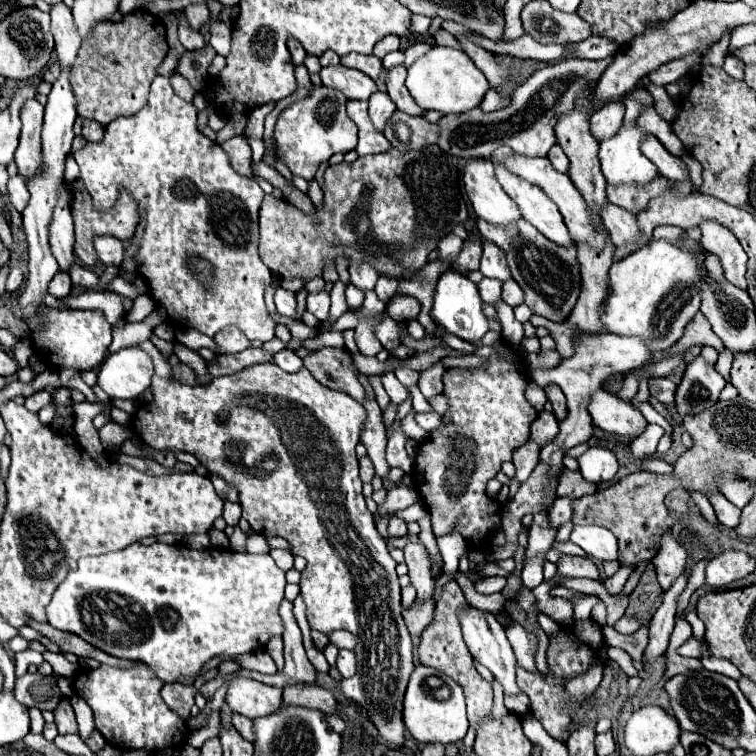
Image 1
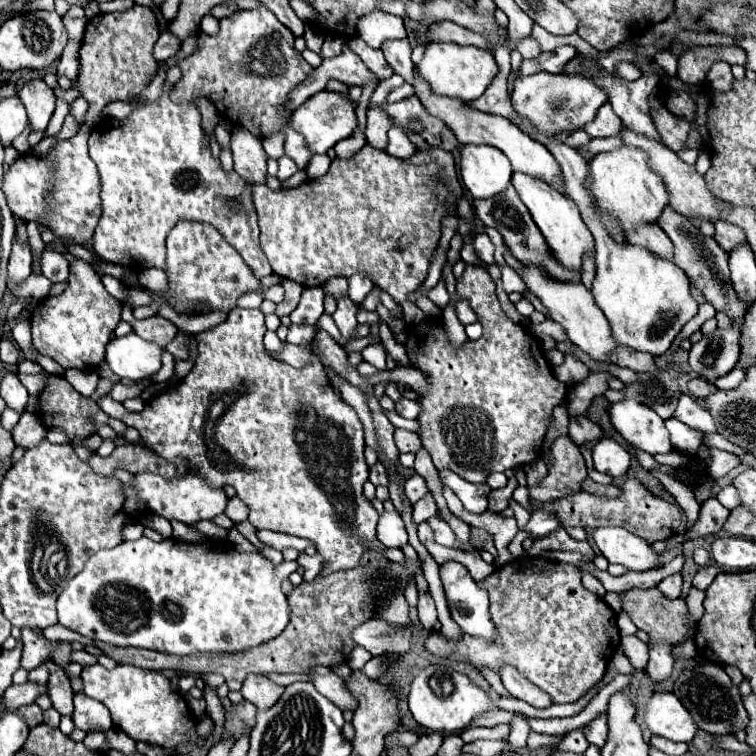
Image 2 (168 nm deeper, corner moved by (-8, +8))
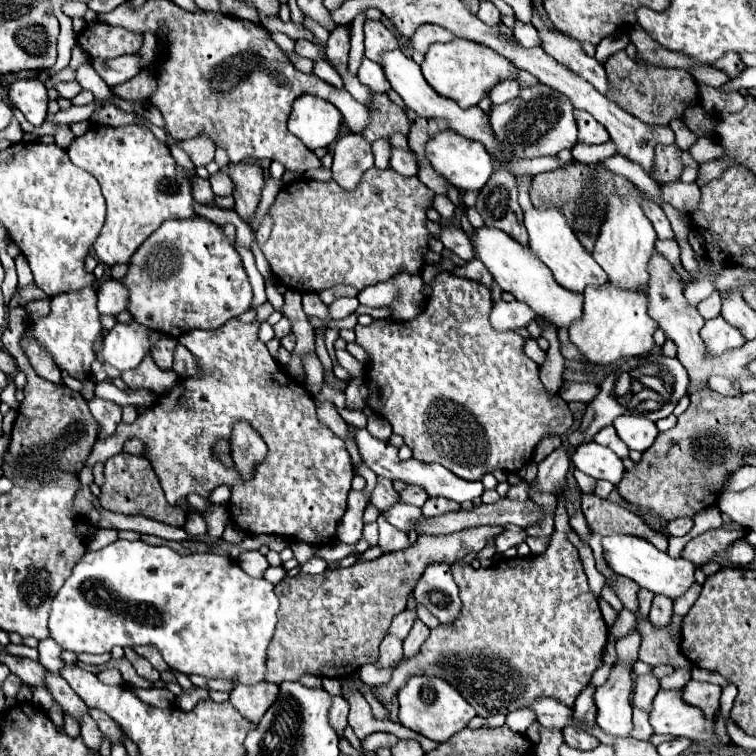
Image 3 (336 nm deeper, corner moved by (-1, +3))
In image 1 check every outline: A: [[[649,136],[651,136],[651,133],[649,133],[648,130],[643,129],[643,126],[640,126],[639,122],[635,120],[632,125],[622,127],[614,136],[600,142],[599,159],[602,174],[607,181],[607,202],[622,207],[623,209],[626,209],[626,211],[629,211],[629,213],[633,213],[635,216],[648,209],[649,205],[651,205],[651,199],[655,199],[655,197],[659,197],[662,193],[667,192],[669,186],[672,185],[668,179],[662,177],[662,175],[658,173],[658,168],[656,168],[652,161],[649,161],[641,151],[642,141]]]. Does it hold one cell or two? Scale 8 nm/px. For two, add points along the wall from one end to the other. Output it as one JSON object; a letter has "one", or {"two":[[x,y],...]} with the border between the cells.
{"A":{"two":[[659,174],[644,183],[607,183]]}}

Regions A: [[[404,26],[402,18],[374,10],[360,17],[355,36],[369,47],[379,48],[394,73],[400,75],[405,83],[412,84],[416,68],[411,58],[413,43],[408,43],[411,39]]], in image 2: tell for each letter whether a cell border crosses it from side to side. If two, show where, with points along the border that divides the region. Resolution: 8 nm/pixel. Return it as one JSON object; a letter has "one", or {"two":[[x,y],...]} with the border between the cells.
{"A":{"two":[[408,37],[390,38],[378,47]]}}

